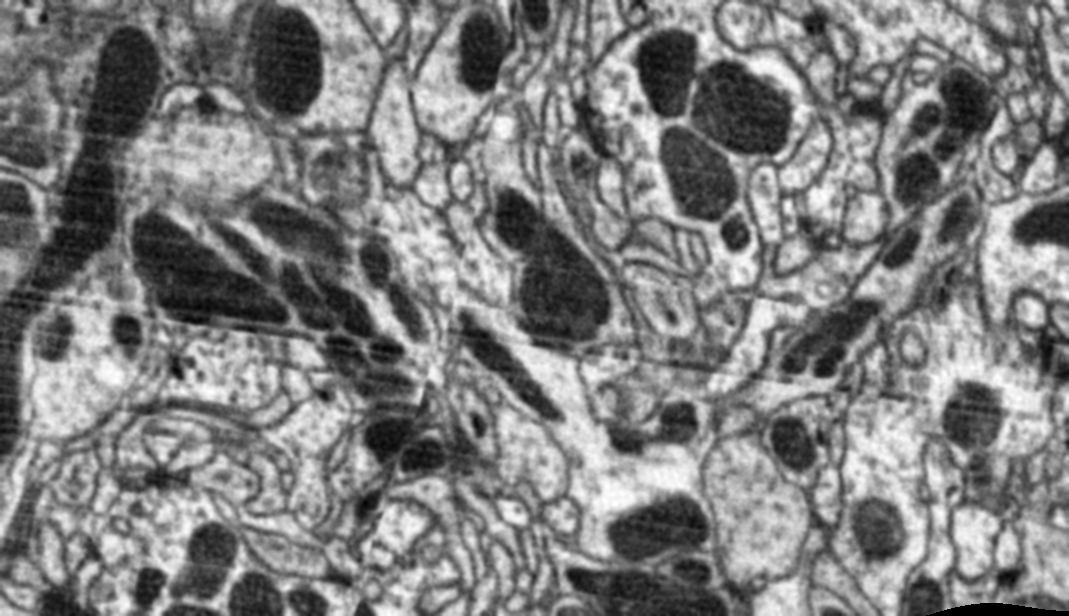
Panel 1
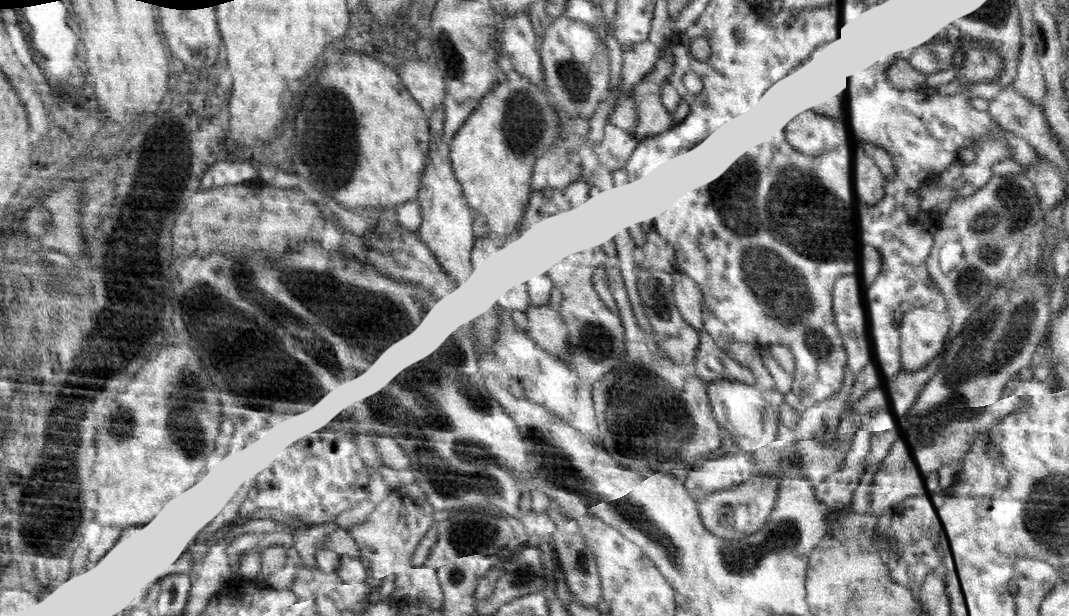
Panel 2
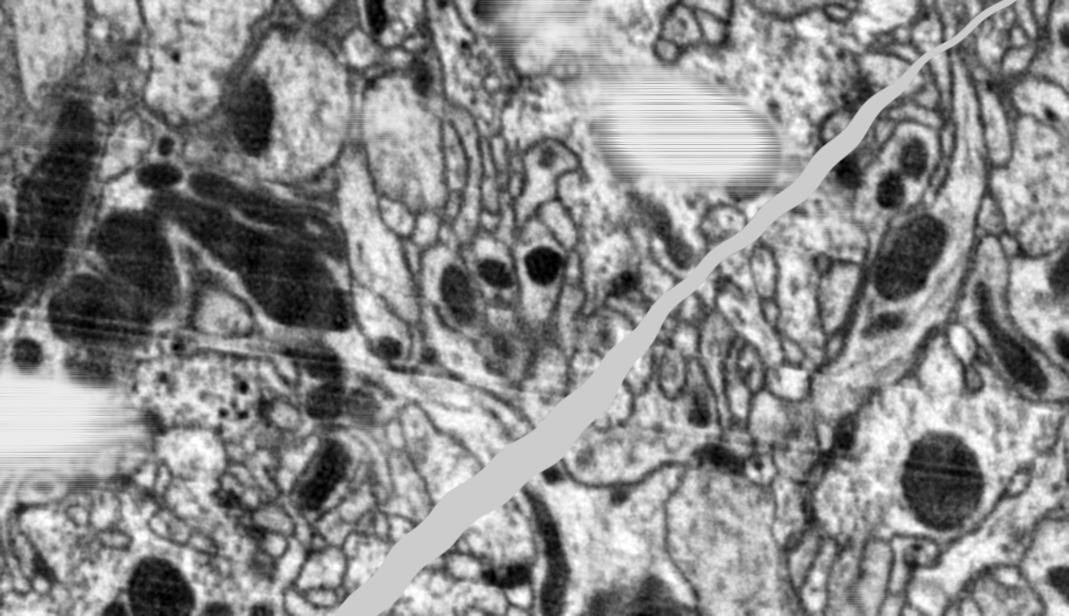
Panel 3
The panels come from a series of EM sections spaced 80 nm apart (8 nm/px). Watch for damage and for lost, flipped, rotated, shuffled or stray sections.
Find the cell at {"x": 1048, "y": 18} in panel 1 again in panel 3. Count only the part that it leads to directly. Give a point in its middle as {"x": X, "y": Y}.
{"x": 1050, "y": 188}

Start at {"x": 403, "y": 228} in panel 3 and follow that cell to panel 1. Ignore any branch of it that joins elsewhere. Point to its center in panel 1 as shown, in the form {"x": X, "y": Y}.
{"x": 433, "y": 185}

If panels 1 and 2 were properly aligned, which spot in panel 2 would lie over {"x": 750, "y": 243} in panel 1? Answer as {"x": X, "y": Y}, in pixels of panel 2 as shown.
{"x": 835, "y": 356}

